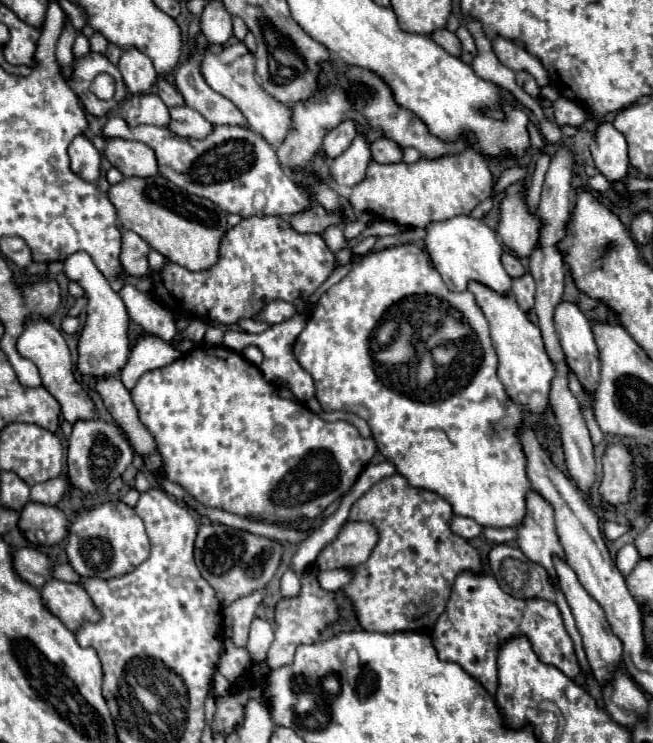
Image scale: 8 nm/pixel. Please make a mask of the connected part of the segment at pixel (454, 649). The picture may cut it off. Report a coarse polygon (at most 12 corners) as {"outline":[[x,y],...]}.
{"outline":[[461,572],[431,640],[489,694],[497,650],[525,634],[577,678],[559,608]]}

